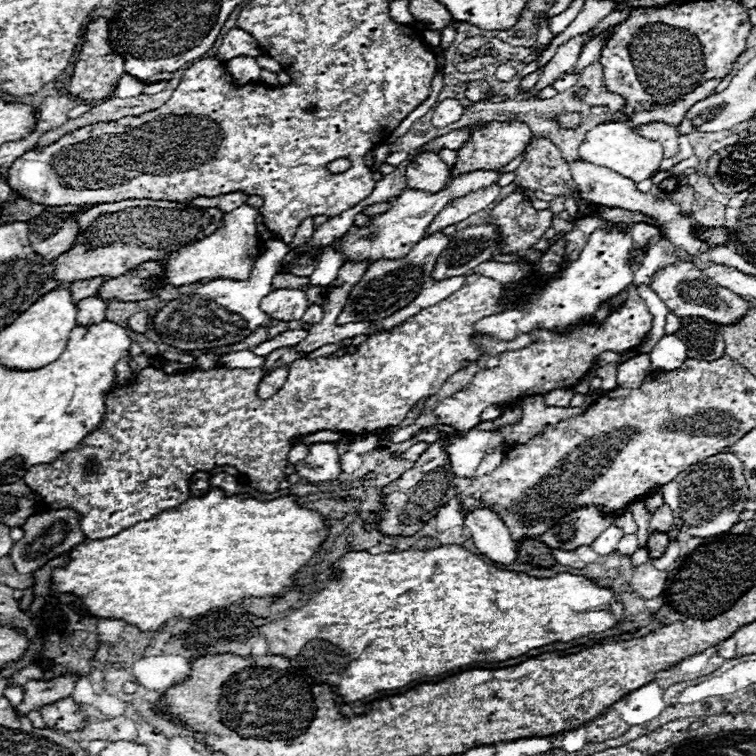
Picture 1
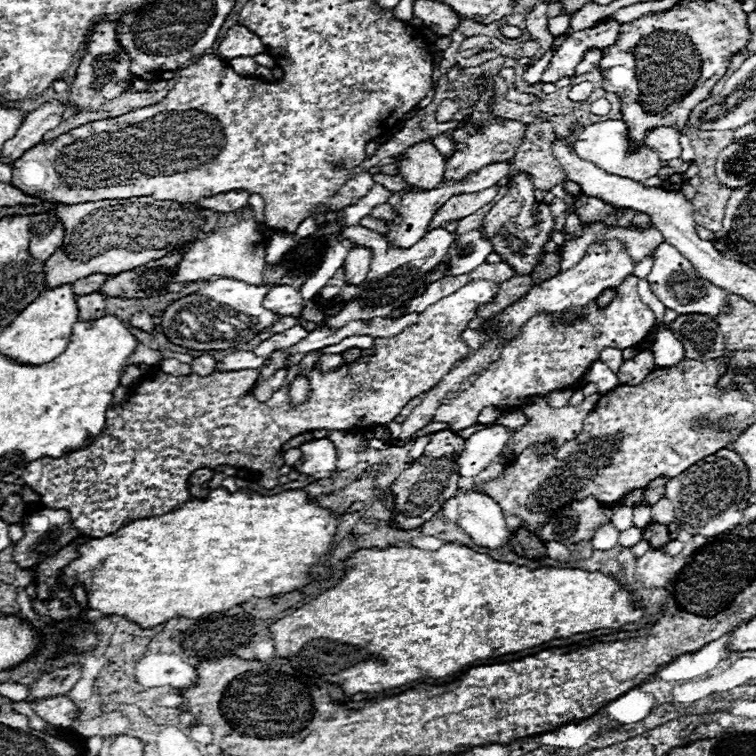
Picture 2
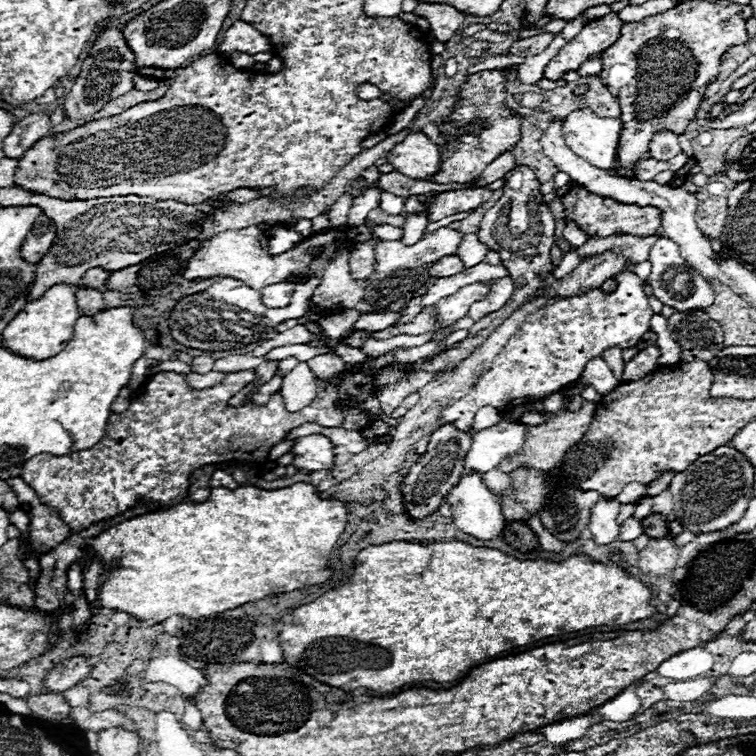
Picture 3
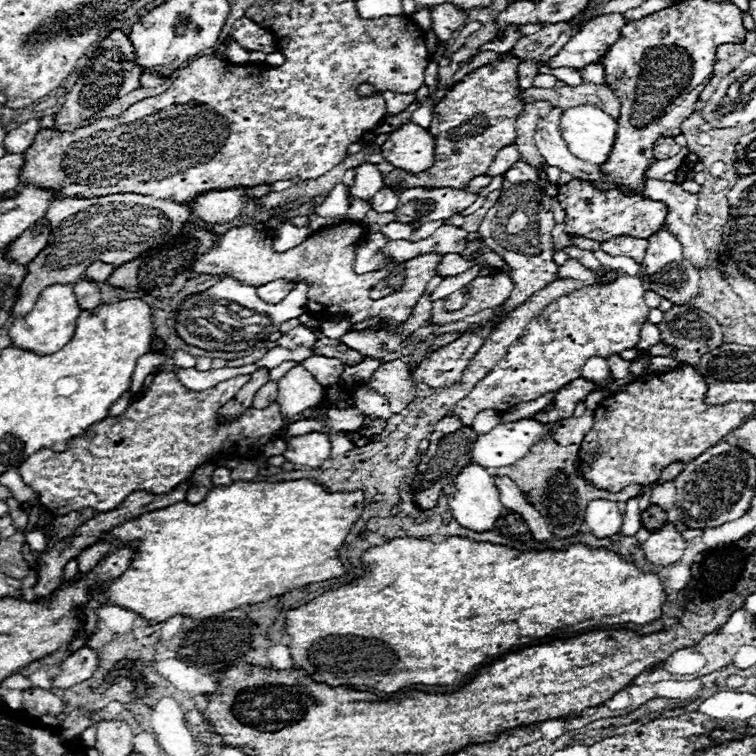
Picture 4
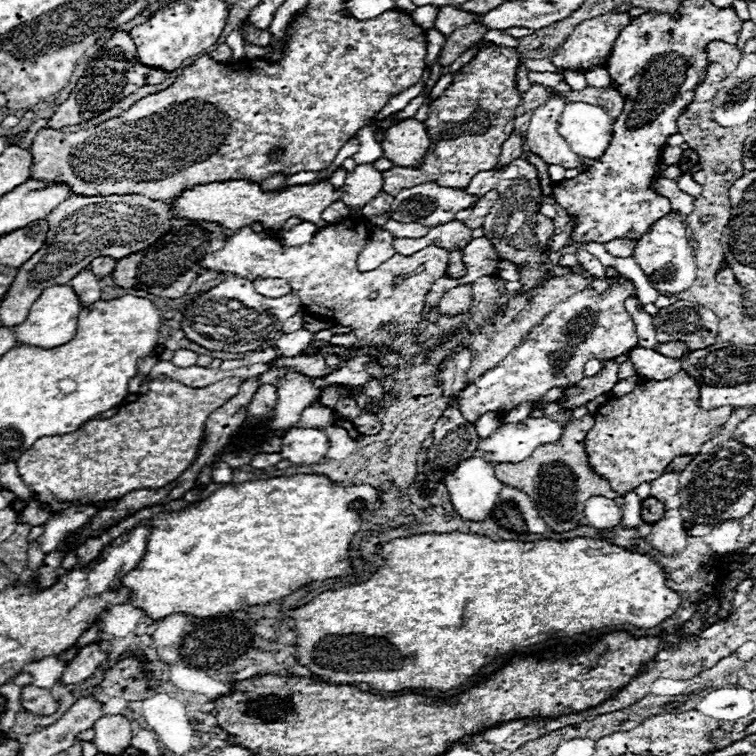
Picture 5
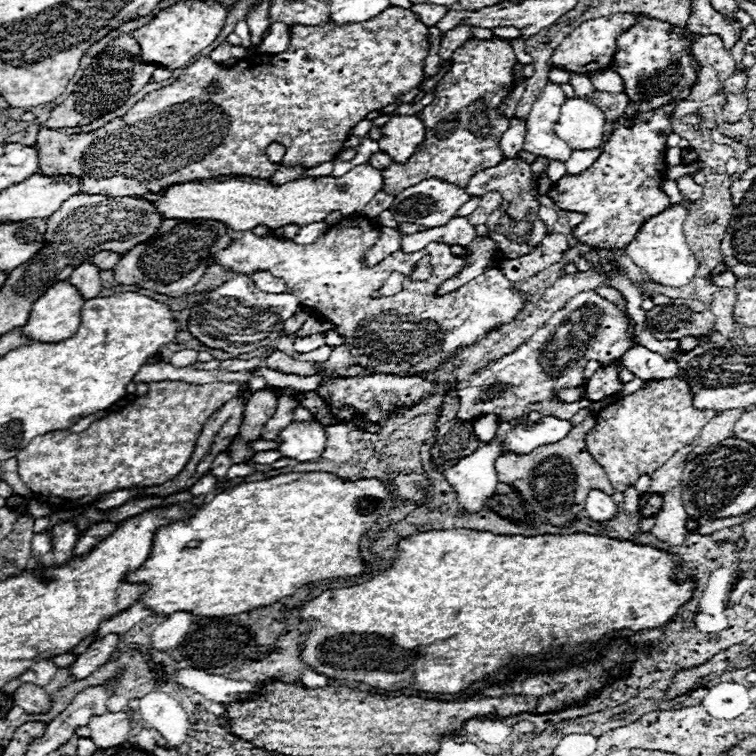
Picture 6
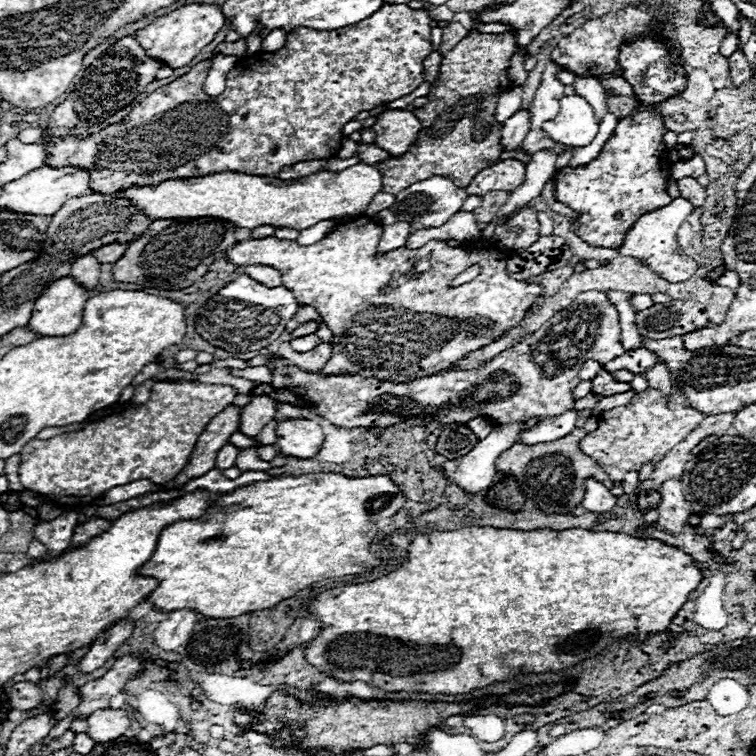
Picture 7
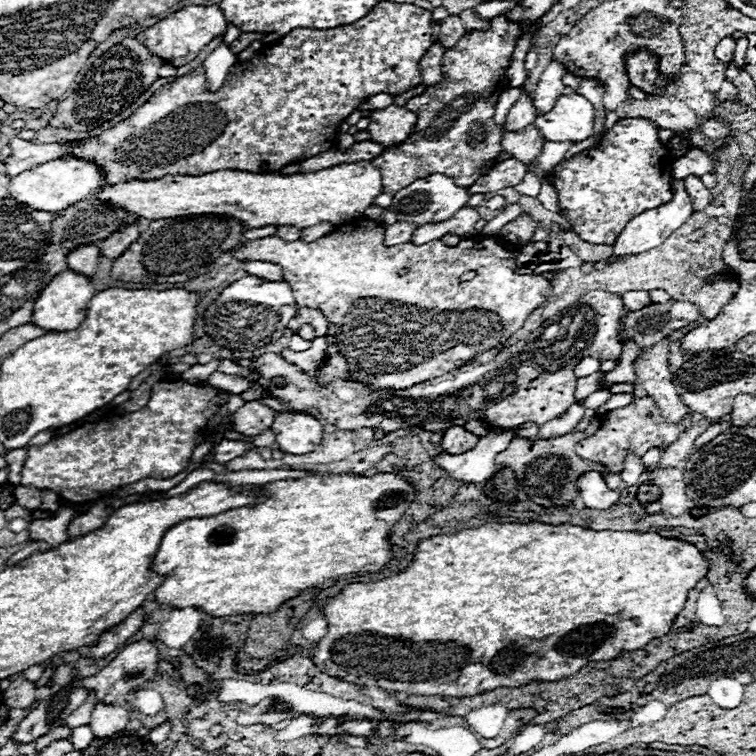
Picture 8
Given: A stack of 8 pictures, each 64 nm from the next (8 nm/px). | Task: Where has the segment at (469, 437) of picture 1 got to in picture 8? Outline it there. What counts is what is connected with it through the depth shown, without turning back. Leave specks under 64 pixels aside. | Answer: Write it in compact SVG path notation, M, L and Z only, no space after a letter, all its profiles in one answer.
M578 402L576 404L572 404L562 416L558 416L558 418L554 418L554 420L548 420L546 424L542 424L540 428L538 428L538 440L548 440L548 438L558 438L558 436L564 436L564 434L568 434L570 430L574 430L576 428L576 424L582 420L582 416L584 416L584 406L580 406Z

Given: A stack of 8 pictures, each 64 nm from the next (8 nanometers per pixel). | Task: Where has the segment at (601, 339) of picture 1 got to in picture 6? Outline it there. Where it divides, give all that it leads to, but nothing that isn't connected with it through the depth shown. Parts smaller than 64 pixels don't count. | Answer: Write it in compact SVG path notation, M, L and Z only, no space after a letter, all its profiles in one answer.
M594 290L590 292L580 292L578 296L572 296L530 340L520 344L512 354L488 364L486 368L480 368L474 372L466 382L458 384L458 398L460 398L460 410L458 418L472 422L484 414L496 414L500 422L510 422L512 418L522 418L526 416L526 406L556 398L554 392L558 388L574 388L582 384L582 368L586 366L588 360L598 360L598 362L610 362L620 356L624 356L630 348L634 346L634 338L628 336L628 318L626 314L610 300L598 296Z

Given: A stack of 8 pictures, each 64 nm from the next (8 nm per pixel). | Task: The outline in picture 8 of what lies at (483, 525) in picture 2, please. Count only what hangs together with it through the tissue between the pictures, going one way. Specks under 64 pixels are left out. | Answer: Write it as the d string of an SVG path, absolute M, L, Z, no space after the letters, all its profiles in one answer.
M490 430L478 440L476 448L458 456L440 452L434 462L444 468L452 478L462 480L464 484L486 484L498 472L494 458L498 456L498 452L508 448L514 436L514 430Z

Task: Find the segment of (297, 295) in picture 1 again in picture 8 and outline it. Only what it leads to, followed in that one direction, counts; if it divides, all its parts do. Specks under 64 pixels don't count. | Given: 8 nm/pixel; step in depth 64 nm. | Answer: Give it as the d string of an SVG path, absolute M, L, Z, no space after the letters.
M246 262L244 270L250 276L258 276L262 280L282 280L282 268L270 262Z

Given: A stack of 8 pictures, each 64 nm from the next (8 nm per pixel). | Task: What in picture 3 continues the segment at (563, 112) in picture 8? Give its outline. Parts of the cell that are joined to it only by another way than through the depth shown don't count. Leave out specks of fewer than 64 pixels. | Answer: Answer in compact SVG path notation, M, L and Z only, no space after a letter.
M576 110L566 116L562 134L574 154L602 170L618 170L620 118L596 118L592 110Z

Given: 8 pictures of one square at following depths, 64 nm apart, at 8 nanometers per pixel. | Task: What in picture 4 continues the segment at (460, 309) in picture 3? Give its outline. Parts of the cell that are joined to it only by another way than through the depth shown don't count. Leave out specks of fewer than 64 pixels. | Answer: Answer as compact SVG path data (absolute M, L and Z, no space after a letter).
M458 290L454 294L450 294L446 300L444 300L444 310L448 312L454 312L454 310L460 310L466 302L468 302L470 294L464 294L464 290Z

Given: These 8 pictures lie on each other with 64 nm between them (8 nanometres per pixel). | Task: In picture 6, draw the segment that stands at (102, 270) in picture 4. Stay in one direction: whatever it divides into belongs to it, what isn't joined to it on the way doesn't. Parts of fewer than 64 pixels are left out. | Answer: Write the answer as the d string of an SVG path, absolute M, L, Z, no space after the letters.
M98 252L92 258L92 262L96 264L98 270L112 270L118 260L120 260L120 254L116 254L116 252Z

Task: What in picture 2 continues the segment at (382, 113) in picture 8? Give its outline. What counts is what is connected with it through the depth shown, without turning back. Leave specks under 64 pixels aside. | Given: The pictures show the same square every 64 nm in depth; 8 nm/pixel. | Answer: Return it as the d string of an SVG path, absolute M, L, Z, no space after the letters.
M420 142L412 146L402 154L402 160L396 166L408 186L422 190L438 188L446 172L446 160L432 142Z

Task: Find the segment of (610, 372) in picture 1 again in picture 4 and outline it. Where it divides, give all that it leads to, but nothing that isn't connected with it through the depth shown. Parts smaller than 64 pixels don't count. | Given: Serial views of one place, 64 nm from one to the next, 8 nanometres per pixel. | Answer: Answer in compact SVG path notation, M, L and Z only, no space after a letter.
M590 358L584 364L582 378L588 382L594 382L600 390L606 390L610 386L610 368L606 358Z

